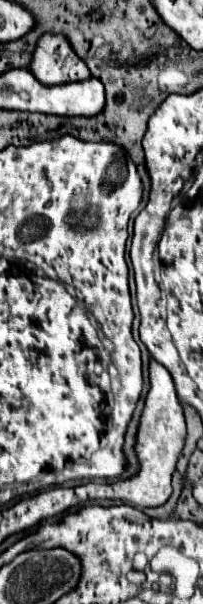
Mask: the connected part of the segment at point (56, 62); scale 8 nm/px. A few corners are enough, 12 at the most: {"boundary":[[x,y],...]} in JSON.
{"boundary":[[39,37],[29,71],[43,85],[91,77],[67,37]]}

